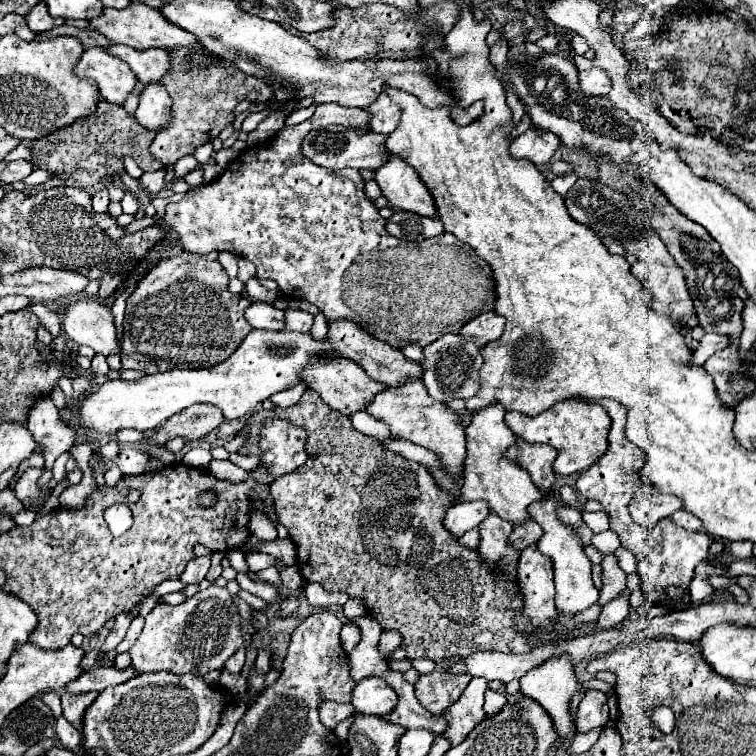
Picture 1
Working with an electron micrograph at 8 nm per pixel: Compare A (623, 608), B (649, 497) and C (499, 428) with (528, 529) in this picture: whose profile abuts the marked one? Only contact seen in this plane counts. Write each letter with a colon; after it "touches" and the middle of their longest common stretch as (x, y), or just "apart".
A: apart
B: apart
C: touches (522, 523)

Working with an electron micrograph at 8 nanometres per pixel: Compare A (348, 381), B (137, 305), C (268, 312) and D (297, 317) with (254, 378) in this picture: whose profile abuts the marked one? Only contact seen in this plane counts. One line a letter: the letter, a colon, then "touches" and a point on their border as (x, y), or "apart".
A: touches (316, 358)
B: touches (231, 354)
C: touches (268, 329)
D: touches (296, 330)

